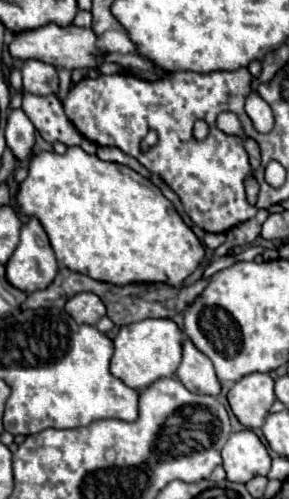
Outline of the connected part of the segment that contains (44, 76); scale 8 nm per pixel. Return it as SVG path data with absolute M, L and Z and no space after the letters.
M26 60L22 66L22 78L24 78L26 92L48 96L48 94L56 94L56 90L58 90L56 68L46 62Z

